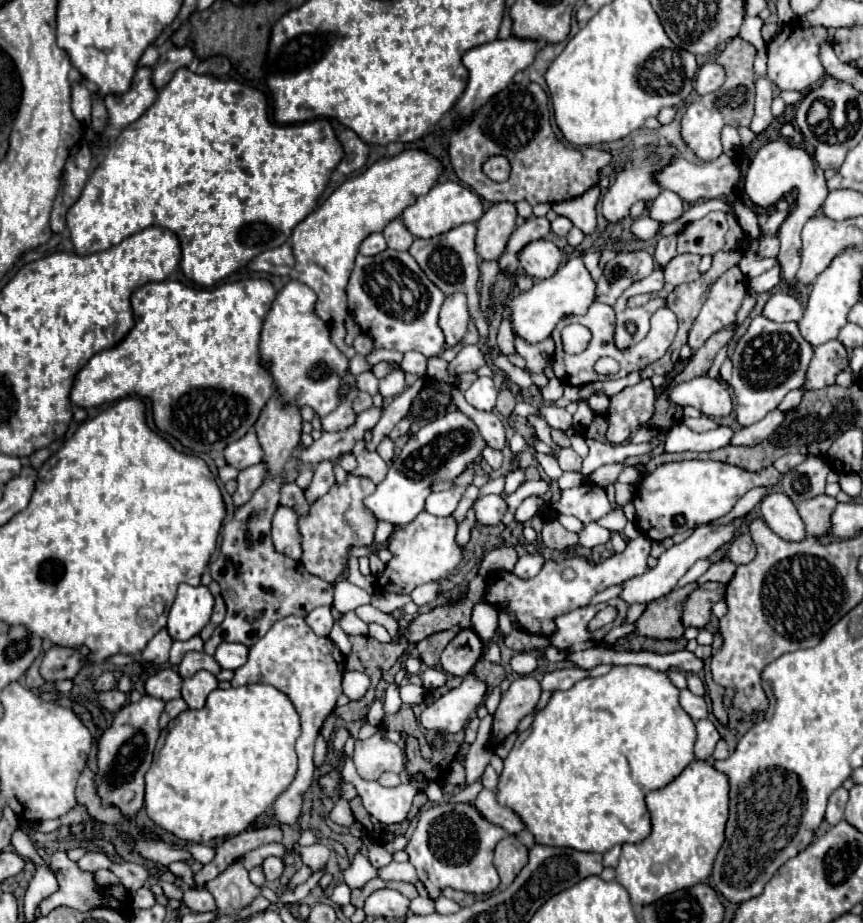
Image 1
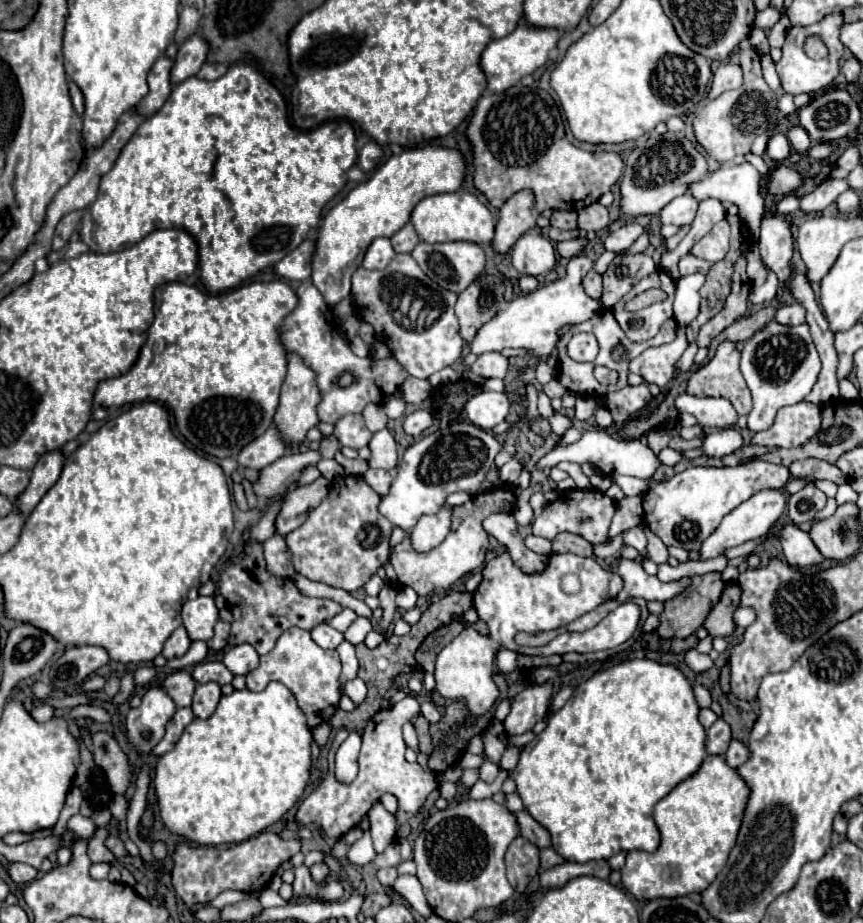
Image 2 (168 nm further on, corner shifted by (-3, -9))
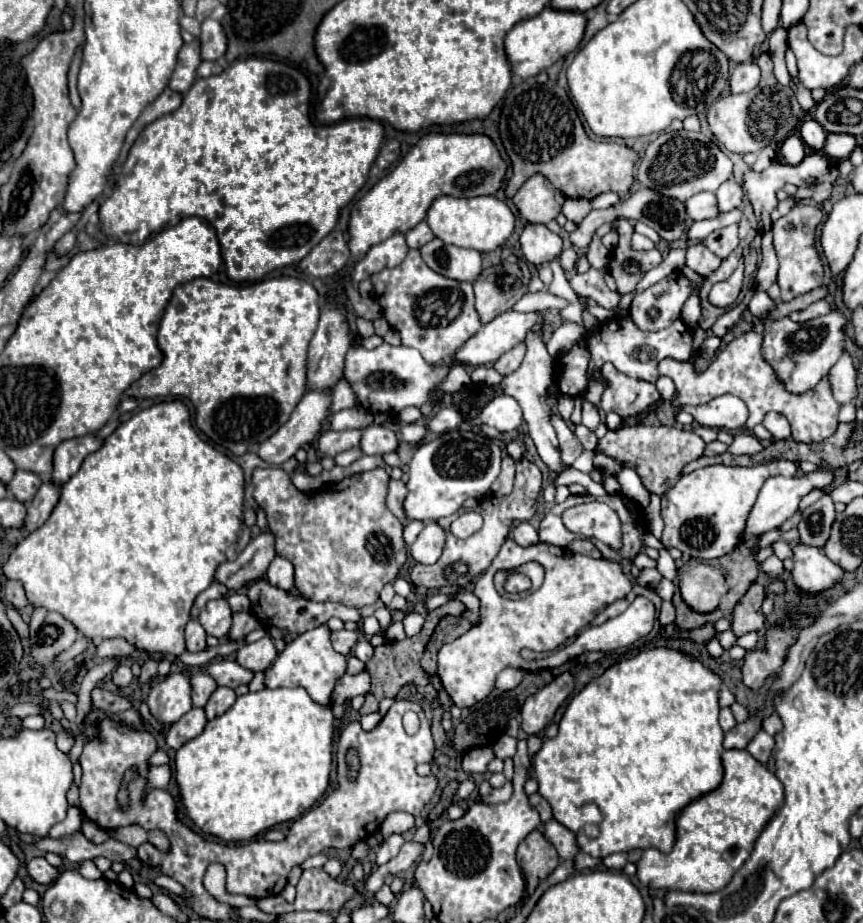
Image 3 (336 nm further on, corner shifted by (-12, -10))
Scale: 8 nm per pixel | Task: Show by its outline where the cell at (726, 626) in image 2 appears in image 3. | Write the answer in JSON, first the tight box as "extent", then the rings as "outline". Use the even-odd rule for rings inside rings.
{"extent":[732,582,766,636],"outline":[[[754,582],[750,590],[740,598],[732,614],[732,632],[736,636],[744,636],[746,632],[764,628],[764,614],[760,612],[760,604],[764,598],[766,598],[764,586],[758,582]]]}

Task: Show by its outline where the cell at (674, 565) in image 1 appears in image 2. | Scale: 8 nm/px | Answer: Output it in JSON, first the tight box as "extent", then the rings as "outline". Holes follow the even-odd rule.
{"extent":[701,487,787,559],"outline":[[[767,487],[767,489],[757,491],[747,501],[743,501],[739,507],[735,507],[729,515],[725,515],[719,529],[703,541],[701,559],[713,559],[717,555],[723,555],[723,551],[729,549],[729,547],[737,547],[745,541],[751,541],[751,539],[757,539],[757,537],[765,535],[773,527],[773,523],[781,517],[781,513],[785,511],[785,503],[787,503],[787,499],[779,489]]]}

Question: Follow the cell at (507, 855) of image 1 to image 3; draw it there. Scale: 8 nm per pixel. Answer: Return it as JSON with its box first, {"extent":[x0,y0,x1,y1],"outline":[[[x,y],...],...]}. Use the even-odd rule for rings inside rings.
{"extent":[516,830,560,894],"outline":[[[534,830],[524,838],[524,842],[518,846],[516,858],[520,860],[520,868],[526,878],[526,892],[528,894],[532,894],[536,890],[536,886],[560,862],[554,846],[542,836],[540,830]]]}

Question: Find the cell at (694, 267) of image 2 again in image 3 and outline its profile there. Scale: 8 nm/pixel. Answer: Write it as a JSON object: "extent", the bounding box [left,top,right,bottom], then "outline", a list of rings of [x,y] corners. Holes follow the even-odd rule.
{"extent":[686,244,720,276],"outline":[[[694,244],[688,246],[688,254],[686,254],[686,266],[692,268],[694,272],[698,272],[700,276],[710,276],[718,266],[720,266],[720,258],[716,254],[712,254],[704,244]]]}

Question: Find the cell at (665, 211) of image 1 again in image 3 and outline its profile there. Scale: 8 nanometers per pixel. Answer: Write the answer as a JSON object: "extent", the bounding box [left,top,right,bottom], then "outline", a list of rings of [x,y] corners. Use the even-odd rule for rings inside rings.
{"extent":[684,192,718,220],"outline":[[[700,192],[684,202],[686,206],[686,218],[690,220],[706,220],[706,218],[716,218],[718,208],[716,208],[716,196],[712,192]]]}

